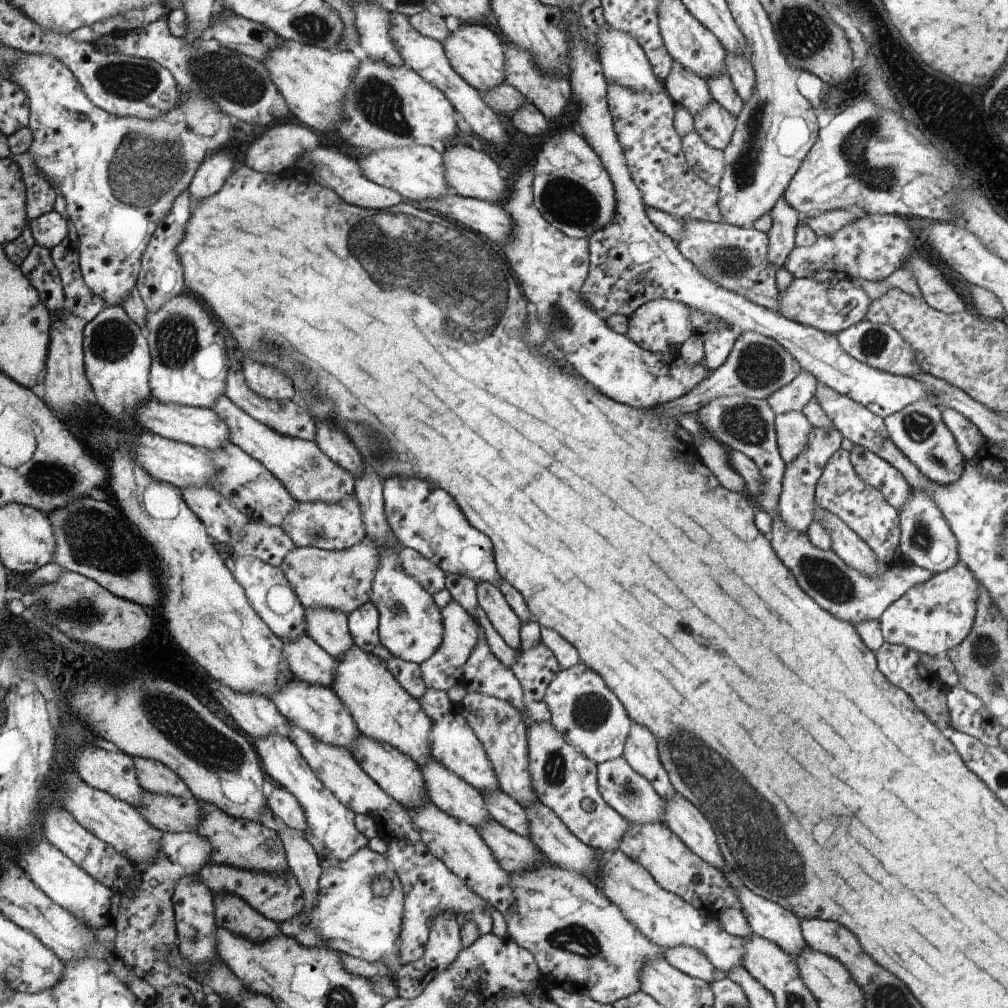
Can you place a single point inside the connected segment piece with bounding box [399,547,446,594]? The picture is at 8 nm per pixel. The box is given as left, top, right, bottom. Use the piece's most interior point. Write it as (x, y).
(427, 573)

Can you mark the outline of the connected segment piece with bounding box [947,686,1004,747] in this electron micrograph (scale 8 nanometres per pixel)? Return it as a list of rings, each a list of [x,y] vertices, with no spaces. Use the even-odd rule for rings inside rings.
[[[961,686],[947,690],[950,714],[949,731],[959,731],[978,738],[986,746],[999,747],[1003,727],[992,720],[980,698]]]

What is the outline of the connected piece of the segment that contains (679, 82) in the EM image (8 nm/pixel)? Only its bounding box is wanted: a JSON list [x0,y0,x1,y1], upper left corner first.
[665,61,714,116]

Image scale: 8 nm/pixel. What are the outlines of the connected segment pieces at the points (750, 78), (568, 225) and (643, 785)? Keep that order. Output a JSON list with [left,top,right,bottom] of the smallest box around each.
[[726,52,756,102],[534,128,617,240],[597,757,669,824]]

